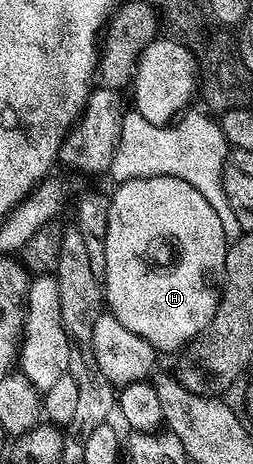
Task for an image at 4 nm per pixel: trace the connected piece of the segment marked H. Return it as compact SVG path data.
M140 177L139 179L129 179L117 184L113 188L114 195L109 196L110 208L108 209L108 233L104 241L104 261L106 262L106 273L104 276L104 303L108 308L109 314L124 325L124 329L132 329L136 337L144 337L148 345L154 347L155 352L162 351L181 352L186 344L198 335L203 334L209 328L212 317L218 308L219 288L210 280L210 271L225 272L226 269L226 248L228 240L224 237L224 225L220 225L220 217L216 217L216 209L188 185L188 181L180 181L180 177Z

